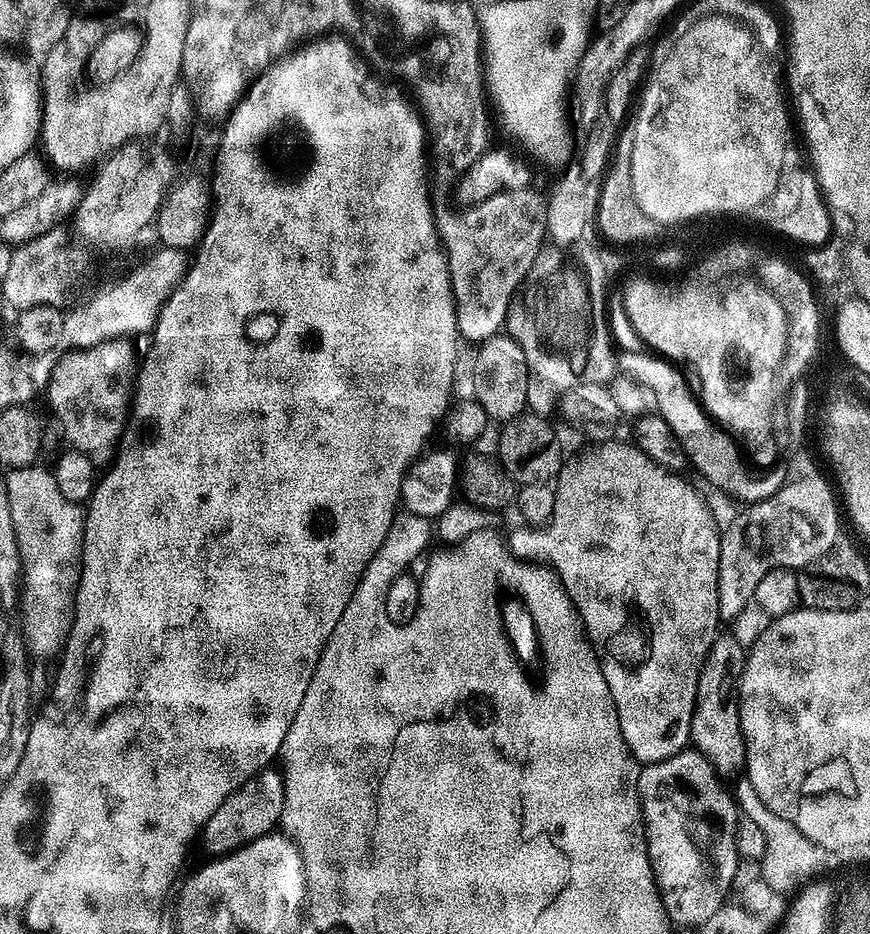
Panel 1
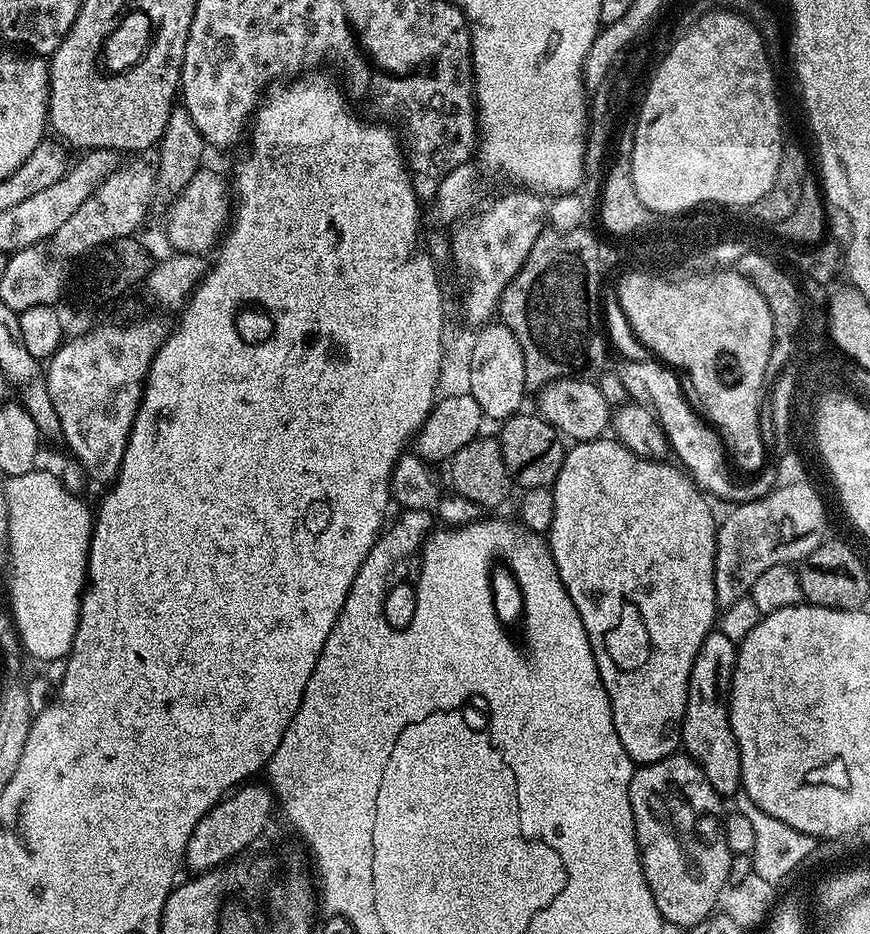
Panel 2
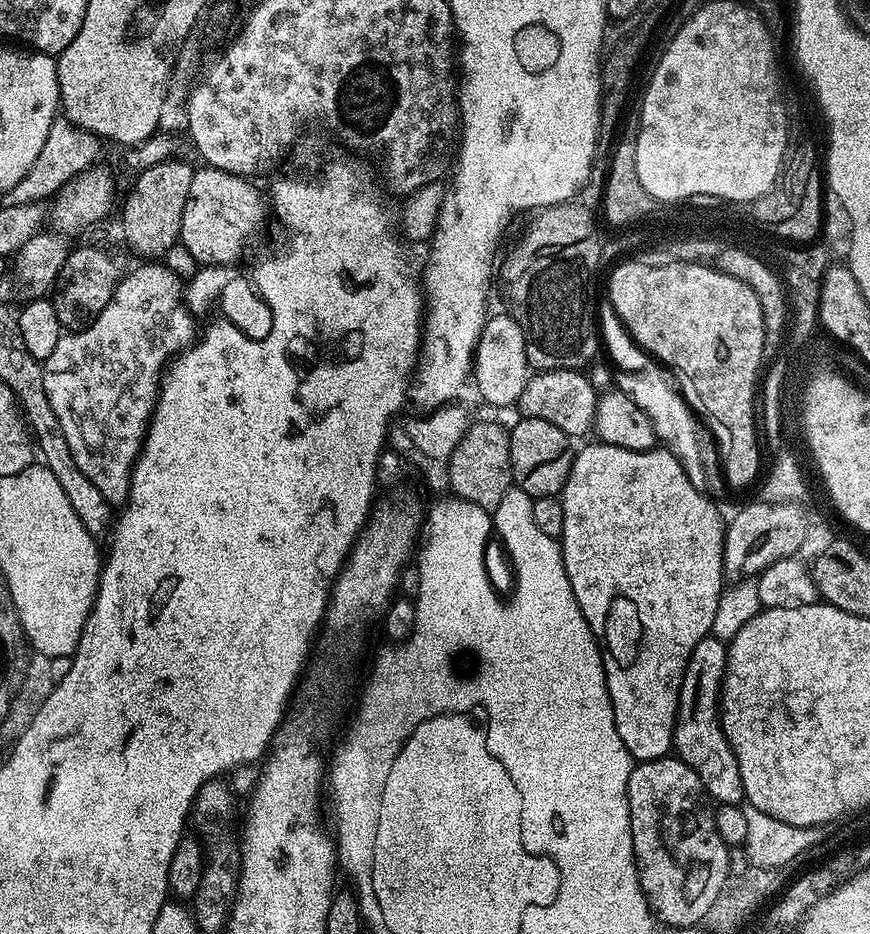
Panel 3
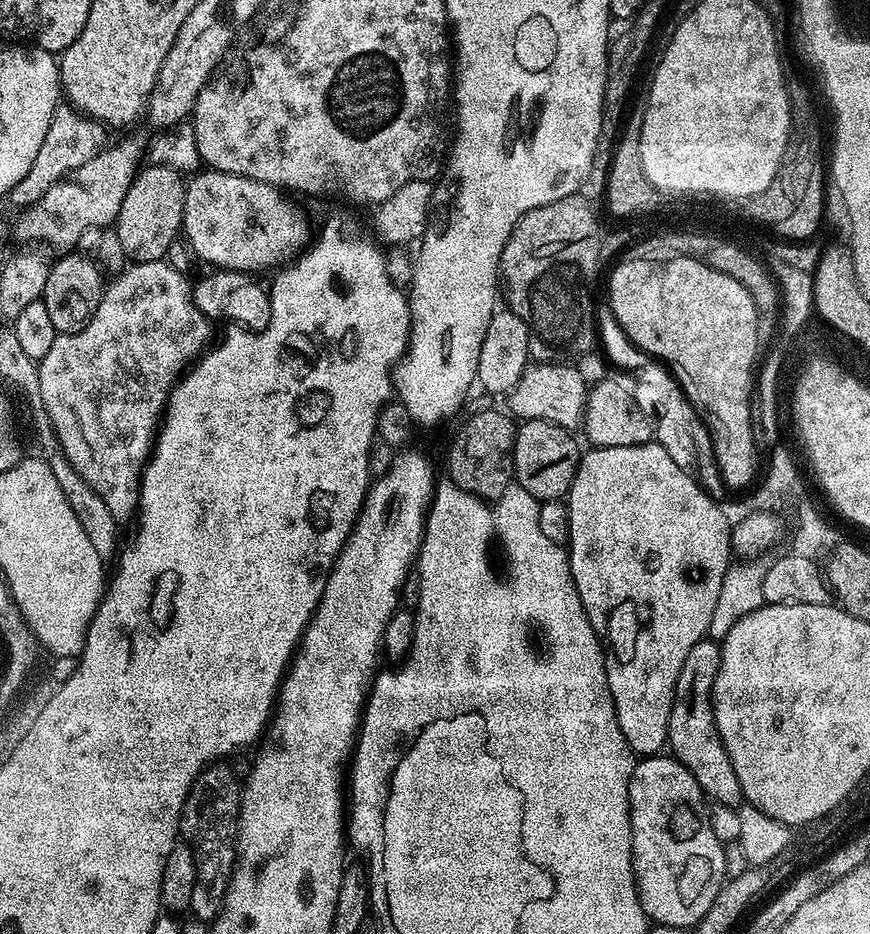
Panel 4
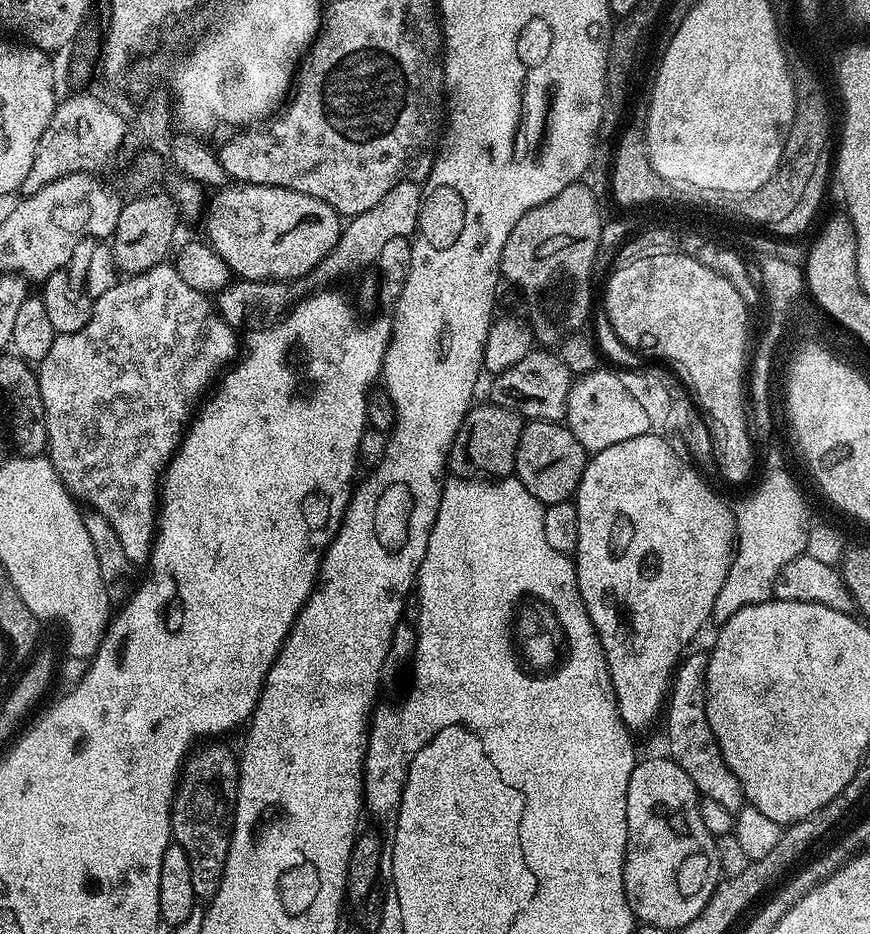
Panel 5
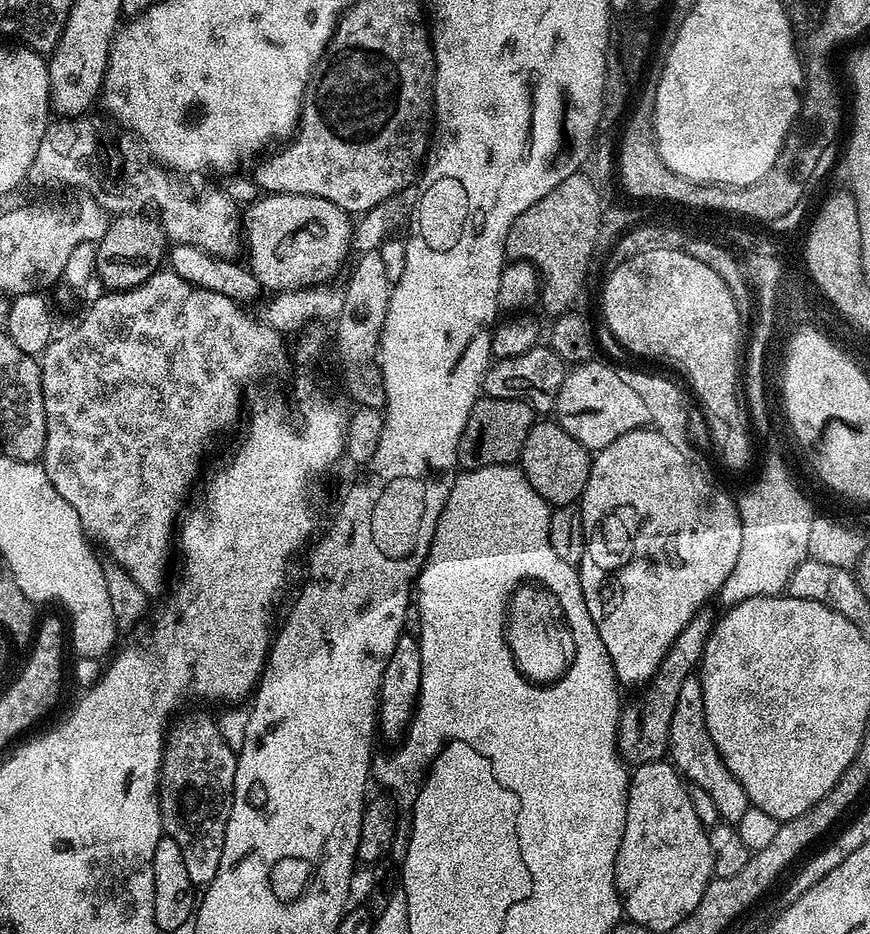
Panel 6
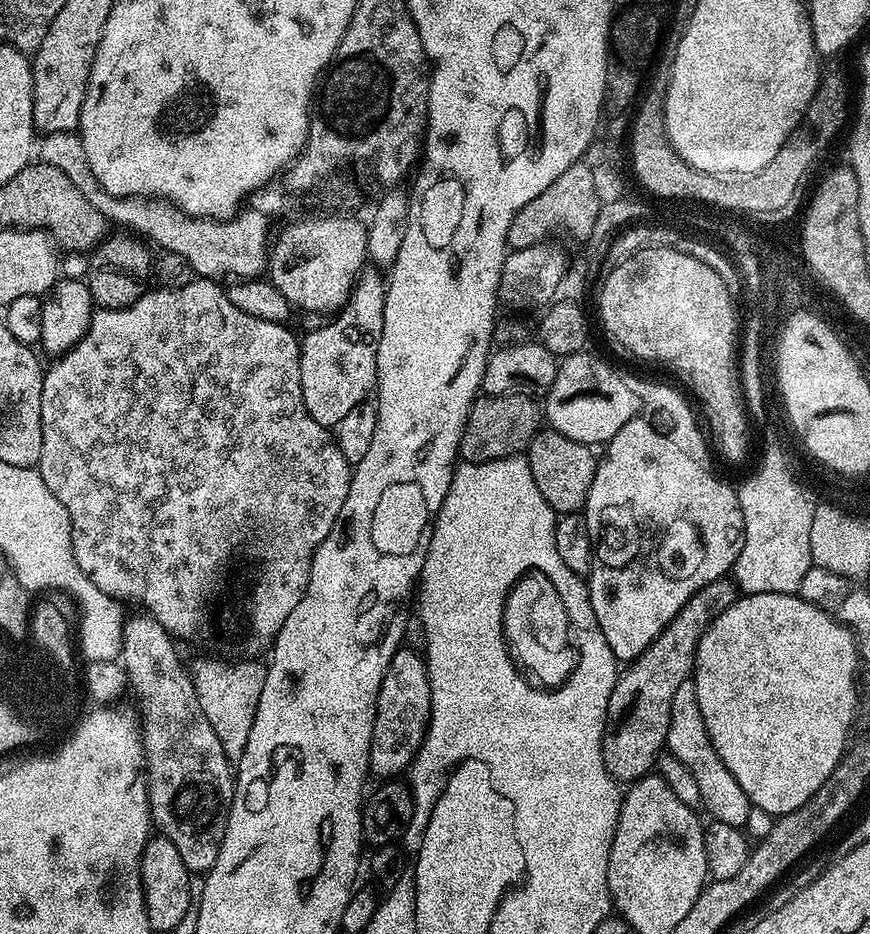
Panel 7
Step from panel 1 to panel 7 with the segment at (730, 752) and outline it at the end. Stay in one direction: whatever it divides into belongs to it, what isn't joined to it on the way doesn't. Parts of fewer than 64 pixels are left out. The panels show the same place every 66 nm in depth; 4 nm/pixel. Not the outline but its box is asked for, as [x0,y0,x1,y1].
[667,678,753,829]

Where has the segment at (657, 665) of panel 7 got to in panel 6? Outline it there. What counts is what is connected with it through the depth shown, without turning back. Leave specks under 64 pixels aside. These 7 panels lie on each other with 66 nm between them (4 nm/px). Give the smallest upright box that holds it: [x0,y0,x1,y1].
[616,606,718,766]

